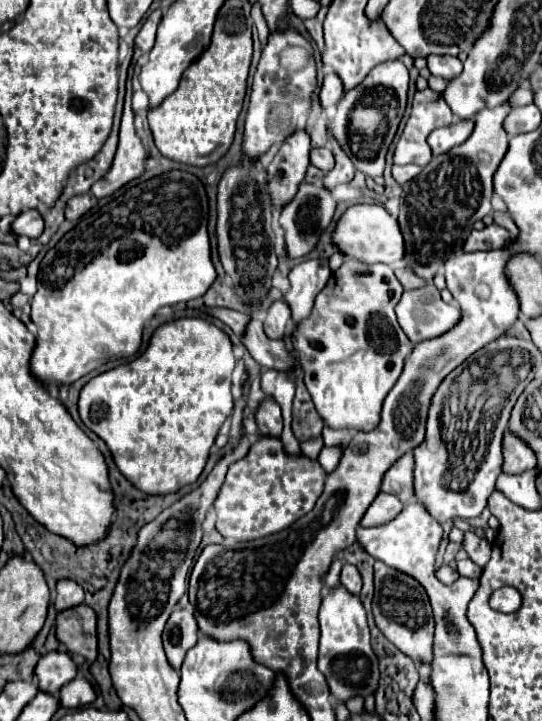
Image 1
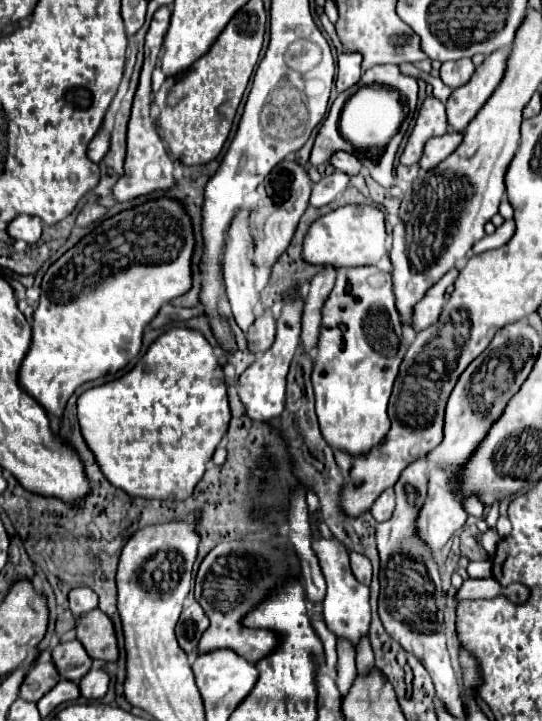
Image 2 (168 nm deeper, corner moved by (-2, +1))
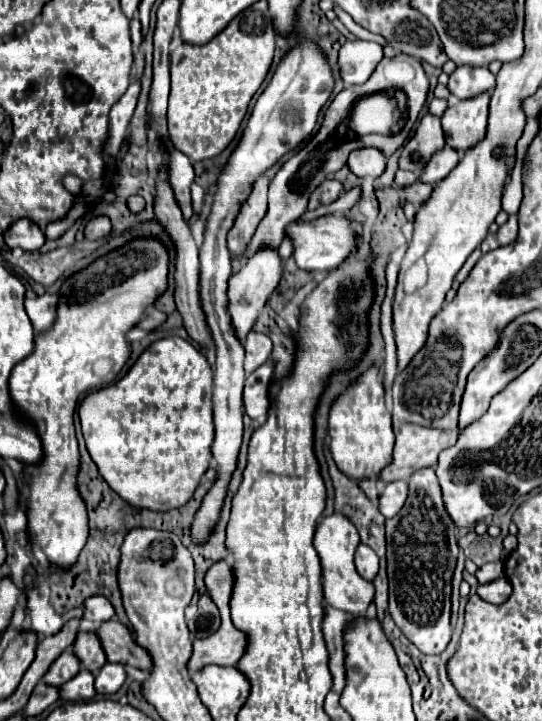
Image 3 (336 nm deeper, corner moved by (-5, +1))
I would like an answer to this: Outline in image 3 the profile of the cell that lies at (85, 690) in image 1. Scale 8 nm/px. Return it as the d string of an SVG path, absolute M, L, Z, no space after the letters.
M106 664L96 676L94 688L98 694L112 694L124 684L124 680L126 680L126 670L122 664Z

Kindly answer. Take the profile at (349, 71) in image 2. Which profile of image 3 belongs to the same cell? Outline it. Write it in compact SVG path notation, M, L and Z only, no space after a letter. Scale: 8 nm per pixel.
M366 40L346 42L340 48L340 58L338 58L340 76L342 76L344 84L346 86L364 84L380 60L382 60L380 44L366 42Z

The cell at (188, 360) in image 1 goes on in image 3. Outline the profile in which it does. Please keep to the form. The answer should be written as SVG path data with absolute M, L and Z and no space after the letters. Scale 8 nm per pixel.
M168 336L150 344L122 380L88 394L80 402L78 412L86 448L102 478L128 504L164 512L180 508L192 498L202 474L212 462L212 372L214 368L202 350L180 336Z

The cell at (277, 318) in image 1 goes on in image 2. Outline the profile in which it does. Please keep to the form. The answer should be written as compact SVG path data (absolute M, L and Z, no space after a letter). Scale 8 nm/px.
M265 310L265 314L253 322L245 336L249 352L261 356L275 340L275 318L271 316L271 310Z

